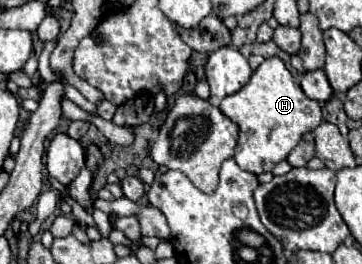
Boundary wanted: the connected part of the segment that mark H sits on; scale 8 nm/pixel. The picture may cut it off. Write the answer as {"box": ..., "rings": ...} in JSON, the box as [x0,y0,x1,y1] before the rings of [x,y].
{"box":[219,57,323,175],"rings":[[[279,57],[265,59],[253,71],[251,81],[241,91],[225,97],[219,109],[239,125],[239,141],[233,159],[243,171],[255,175],[271,171],[279,161],[285,161],[301,137],[313,131],[323,119],[321,105],[303,93],[301,85]]]}

